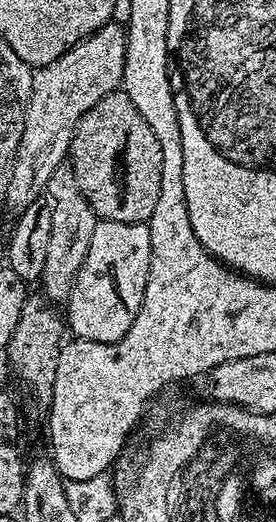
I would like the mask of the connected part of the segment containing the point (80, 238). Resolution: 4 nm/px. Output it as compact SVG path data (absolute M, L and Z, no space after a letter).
M67 164L59 166L57 172L49 176L49 184L45 184L41 201L49 208L50 217L49 249L45 256L41 293L51 302L63 304L71 297L73 284L79 281L79 269L85 260L85 252L89 252L89 240L93 240L97 216L85 200L77 184L77 176Z

